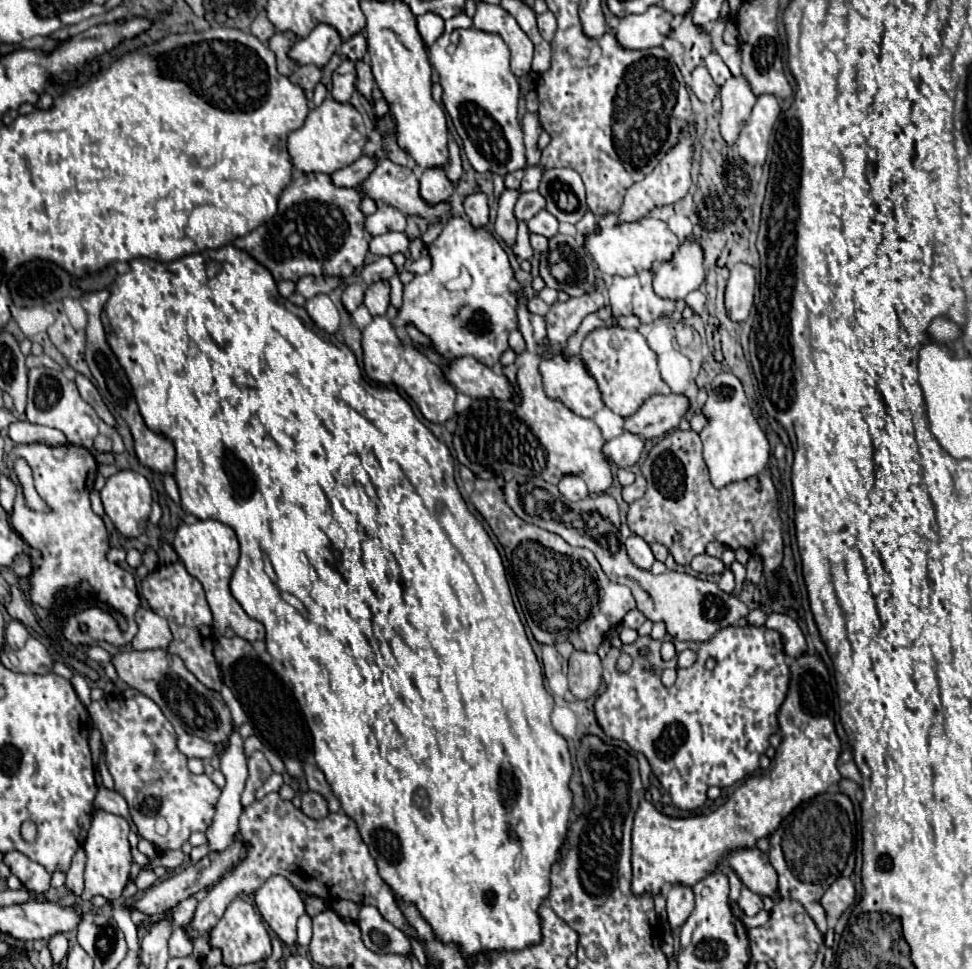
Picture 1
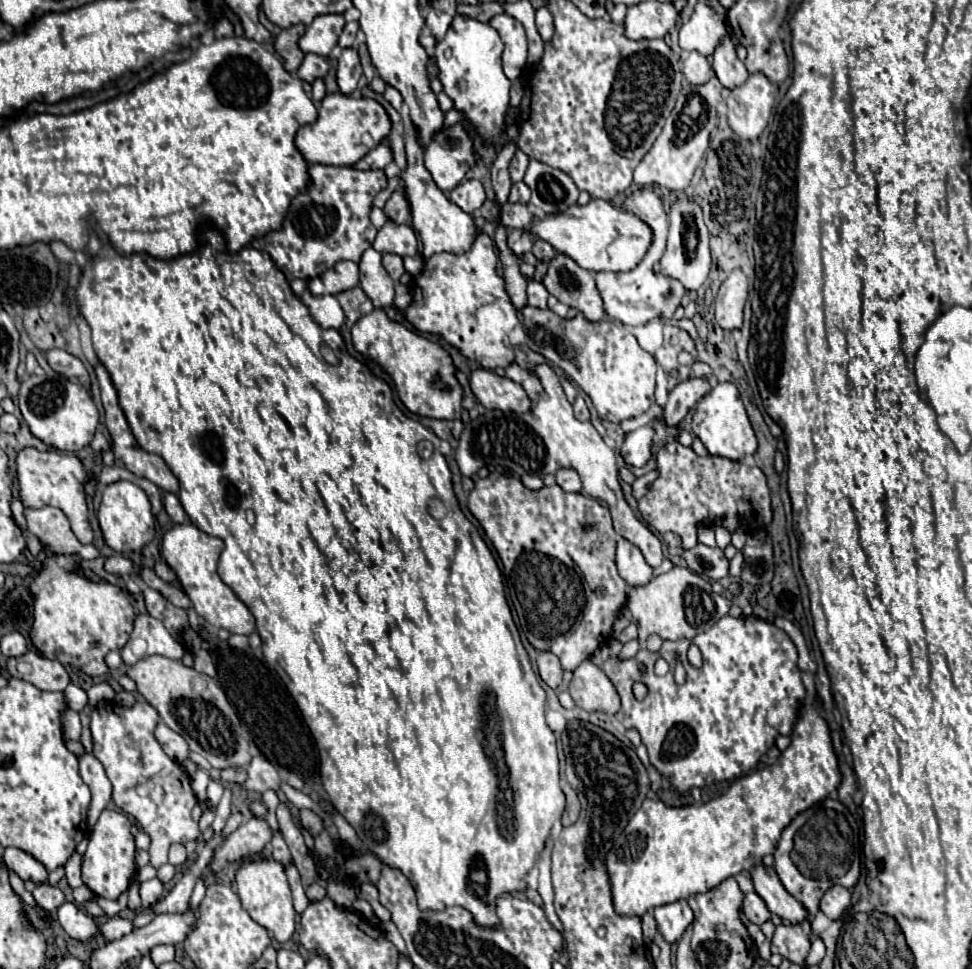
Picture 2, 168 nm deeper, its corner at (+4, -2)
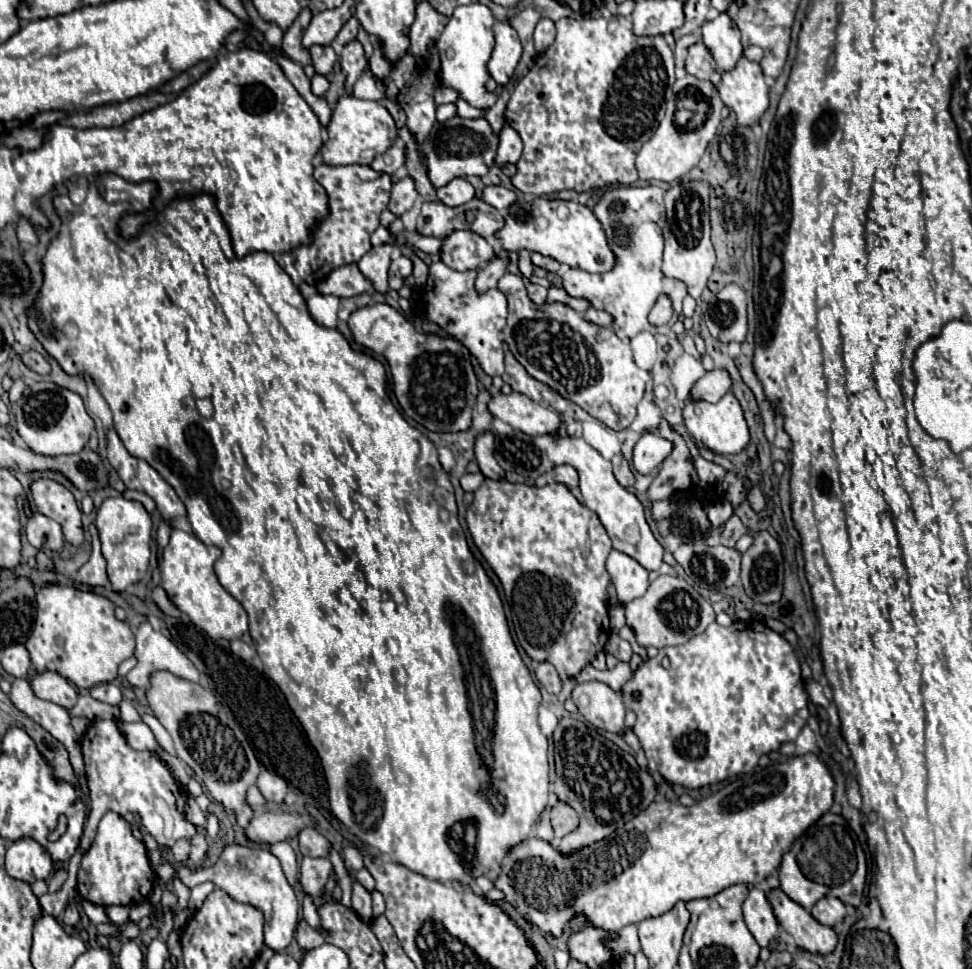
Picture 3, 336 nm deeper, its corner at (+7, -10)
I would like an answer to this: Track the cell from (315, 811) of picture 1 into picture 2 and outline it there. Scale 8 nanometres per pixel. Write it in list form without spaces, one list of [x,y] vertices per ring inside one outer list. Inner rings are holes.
[[[302,809],[300,811],[300,819],[302,819],[302,825],[304,825],[304,829],[312,835],[312,837],[316,837],[316,835],[320,835],[322,833],[322,819],[316,815],[316,813],[312,813],[310,809]]]

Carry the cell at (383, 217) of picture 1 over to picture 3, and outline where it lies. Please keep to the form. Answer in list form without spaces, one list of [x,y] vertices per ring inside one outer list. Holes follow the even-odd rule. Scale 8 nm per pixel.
[[[403,177],[401,181],[397,181],[391,189],[391,201],[389,201],[389,211],[397,217],[401,217],[405,211],[411,209],[413,201],[417,197],[415,185],[411,177]]]

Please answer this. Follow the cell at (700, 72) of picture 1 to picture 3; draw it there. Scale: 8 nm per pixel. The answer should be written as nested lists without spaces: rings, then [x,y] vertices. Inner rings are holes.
[[[695,43],[689,47],[689,57],[687,57],[687,65],[685,65],[689,75],[695,75],[697,79],[710,81],[712,84],[714,80],[720,83],[721,76],[715,67],[713,57],[703,43]]]

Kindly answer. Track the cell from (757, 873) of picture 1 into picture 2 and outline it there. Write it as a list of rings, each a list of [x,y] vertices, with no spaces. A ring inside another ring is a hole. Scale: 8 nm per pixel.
[[[756,865],[750,871],[750,877],[754,881],[754,889],[764,899],[768,909],[774,915],[778,915],[782,921],[796,925],[796,923],[802,923],[808,917],[806,907],[782,887],[774,869],[764,867],[764,865]]]

